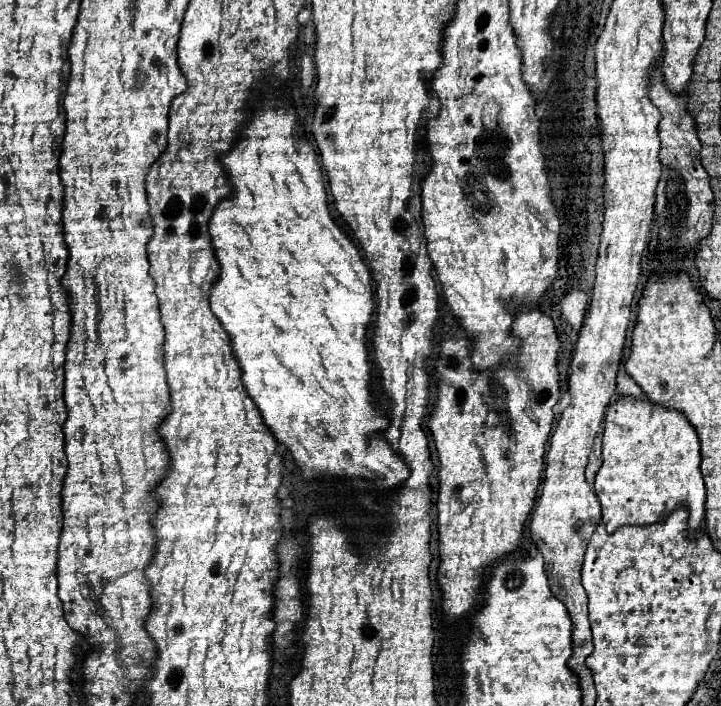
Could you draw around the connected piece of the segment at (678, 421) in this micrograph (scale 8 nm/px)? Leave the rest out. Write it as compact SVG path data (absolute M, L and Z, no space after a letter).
M619 397L609 403L603 429L603 465L595 477L595 493L607 531L613 533L621 525L661 521L679 503L689 507L689 527L701 527L705 487L699 463L697 431L681 411L655 405L647 397Z

